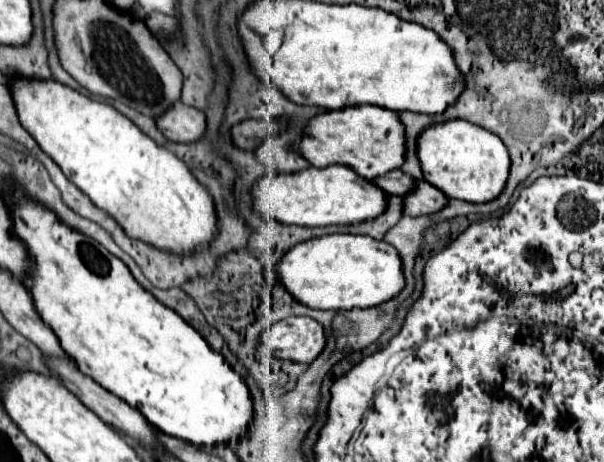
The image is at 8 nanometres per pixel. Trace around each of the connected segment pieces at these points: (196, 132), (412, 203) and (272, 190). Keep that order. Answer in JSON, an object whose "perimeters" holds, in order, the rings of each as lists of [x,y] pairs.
{"perimeters":[[[[177,102],[157,116],[155,124],[167,140],[195,142],[205,132],[205,114],[183,102]]],[[[419,180],[411,192],[403,196],[403,216],[421,216],[439,212],[447,204],[447,198],[441,190],[429,186],[425,180]]],[[[345,166],[305,168],[295,174],[269,172],[253,186],[251,208],[259,212],[267,222],[295,224],[295,226],[331,226],[331,224],[357,224],[373,220],[387,208],[385,192],[373,186],[369,180],[353,174]]]]}

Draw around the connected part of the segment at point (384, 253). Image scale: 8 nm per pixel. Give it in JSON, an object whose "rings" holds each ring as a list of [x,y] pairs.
{"rings":[[[327,234],[301,242],[281,256],[275,274],[295,300],[319,310],[371,308],[391,300],[405,286],[397,250],[383,240],[355,234]]]}

